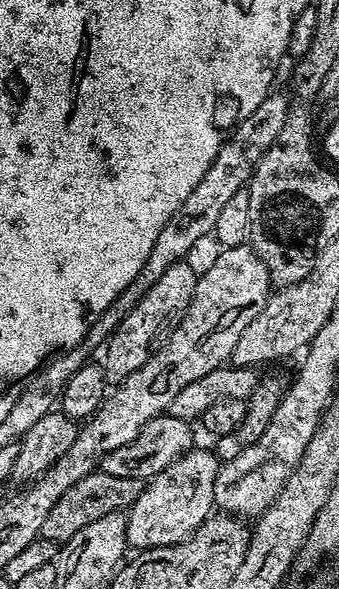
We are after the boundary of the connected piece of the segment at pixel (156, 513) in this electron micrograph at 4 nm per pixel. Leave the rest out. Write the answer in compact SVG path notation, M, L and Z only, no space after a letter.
M191 449L181 454L167 465L158 475L151 478L143 486L140 497L128 509L126 516L126 542L131 548L145 549L147 547L167 547L172 543L180 543L183 539L197 531L205 519L209 519L214 506L214 482L218 476L220 460L213 450L198 451Z

